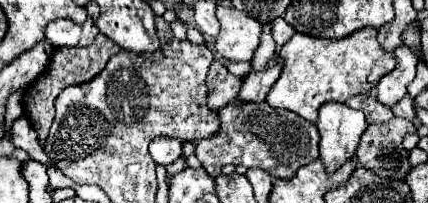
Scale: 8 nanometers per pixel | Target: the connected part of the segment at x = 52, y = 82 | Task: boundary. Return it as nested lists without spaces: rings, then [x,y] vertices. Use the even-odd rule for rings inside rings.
[[[100,33],[92,45],[88,47],[60,47],[52,59],[50,59],[50,65],[46,67],[44,73],[38,75],[38,79],[34,79],[34,83],[28,85],[28,89],[24,91],[24,109],[26,109],[26,117],[30,119],[34,131],[38,133],[40,137],[40,145],[44,143],[44,137],[48,135],[48,129],[52,125],[52,119],[54,119],[54,101],[58,97],[58,93],[68,87],[68,85],[76,85],[76,83],[82,83],[82,81],[90,81],[90,77],[94,77],[96,73],[102,71],[102,67],[106,67],[106,61],[120,53],[122,49],[118,49],[118,45],[106,37],[104,33]]]

